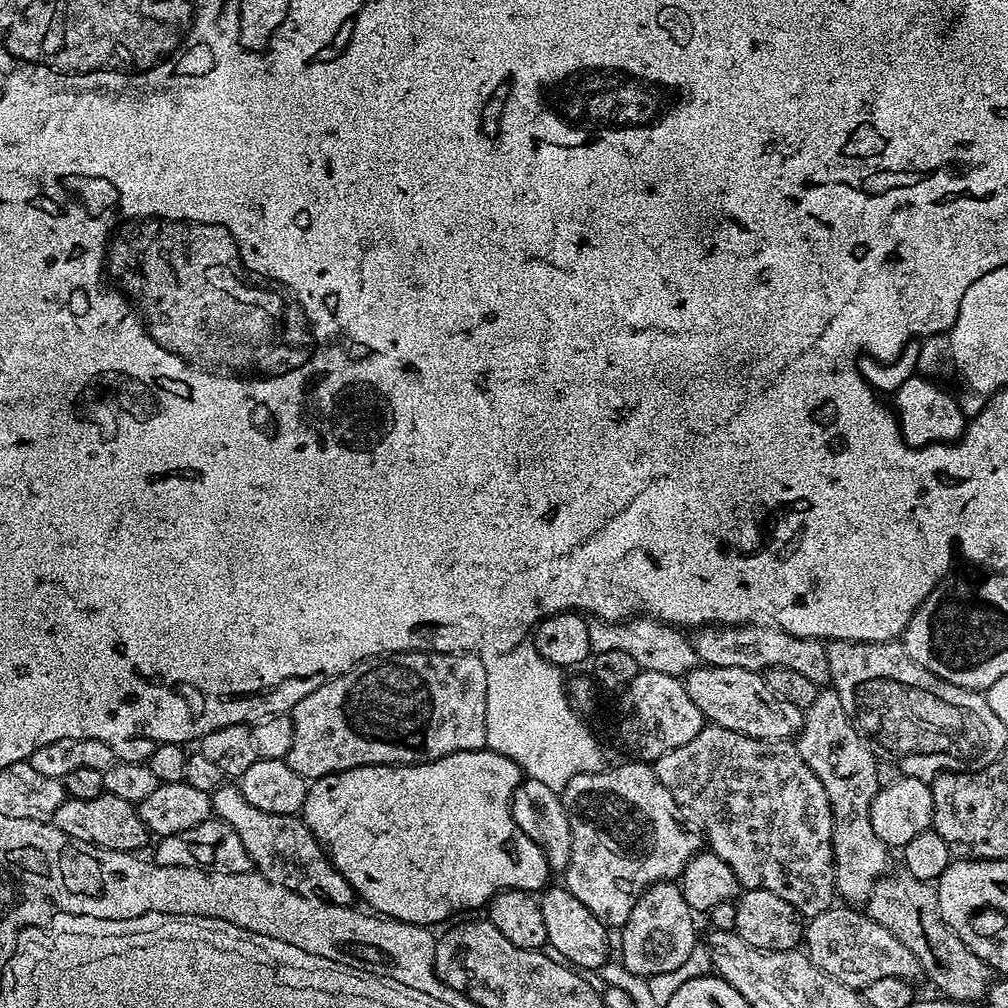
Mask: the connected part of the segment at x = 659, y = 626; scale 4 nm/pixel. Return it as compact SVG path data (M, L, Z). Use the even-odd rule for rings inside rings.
M635 617L621 622L594 620L589 623L588 629L591 648L595 655L608 650L621 650L635 660L641 671L666 673L679 677L697 667L695 645L684 638L685 633L649 617Z

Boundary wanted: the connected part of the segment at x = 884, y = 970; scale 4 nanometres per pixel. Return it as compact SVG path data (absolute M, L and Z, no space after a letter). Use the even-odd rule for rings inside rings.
M833 906L822 914L811 917L806 924L803 943L808 944L806 955L812 964L847 988L863 990L870 982L878 982L878 978L898 978L916 982L916 979L921 979L922 976L920 963L918 958L914 958L913 951L904 946L890 930L886 930L871 916L852 906Z

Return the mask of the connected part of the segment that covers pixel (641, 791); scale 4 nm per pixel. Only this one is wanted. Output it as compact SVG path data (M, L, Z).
M648 762L631 763L620 764L617 768L608 766L605 767L603 772L595 772L594 774L578 774L574 778L570 778L570 782L566 782L566 786L560 792L560 801L564 803L566 818L570 822L570 834L572 835L570 862L568 863L568 869L562 874L563 883L566 885L568 892L574 894L574 898L578 898L578 902L582 902L582 906L586 906L586 910L590 910L590 914L594 914L594 918L598 918L612 930L619 929L627 922L630 918L630 910L634 910L634 902L638 902L638 898L651 884L657 884L660 880L675 881L684 873L685 866L698 851L695 834L687 832L680 825L680 820L676 817L676 812L678 813L676 799L670 794L670 790L666 790L666 786L662 786L662 782L656 776L655 767Z

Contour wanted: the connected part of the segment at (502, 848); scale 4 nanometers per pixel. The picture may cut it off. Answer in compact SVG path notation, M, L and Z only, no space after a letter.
M487 750L455 752L425 764L411 766L371 764L361 768L342 770L311 781L308 785L302 819L305 826L314 834L316 841L328 853L328 859L332 861L332 865L340 871L342 878L346 878L346 882L350 882L353 893L360 894L360 891L364 891L364 900L369 904L365 905L373 913L392 918L397 913L404 914L407 908L412 908L415 904L452 904L454 911L468 912L471 908L483 909L492 897L500 892L507 892L509 888L536 894L549 883L550 869L544 852L517 826L515 818L512 817L512 795L516 787L520 785L521 779L520 767L515 762L502 754Z

